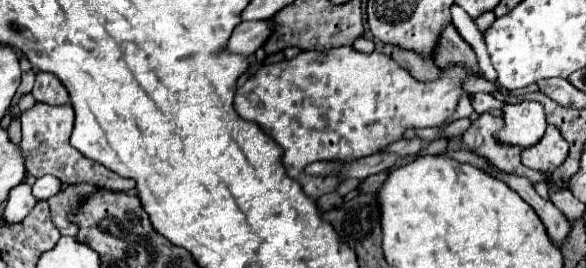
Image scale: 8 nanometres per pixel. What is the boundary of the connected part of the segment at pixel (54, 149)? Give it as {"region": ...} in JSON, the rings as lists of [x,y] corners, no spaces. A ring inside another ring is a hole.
{"region":[[[36,104],[34,108],[26,110],[22,114],[22,156],[26,172],[40,178],[46,174],[52,174],[60,178],[64,184],[94,184],[104,190],[112,192],[128,192],[134,188],[132,180],[124,180],[118,174],[112,174],[108,168],[84,158],[76,148],[70,146],[70,132],[74,126],[74,110],[70,104],[64,106],[44,106]]]}

